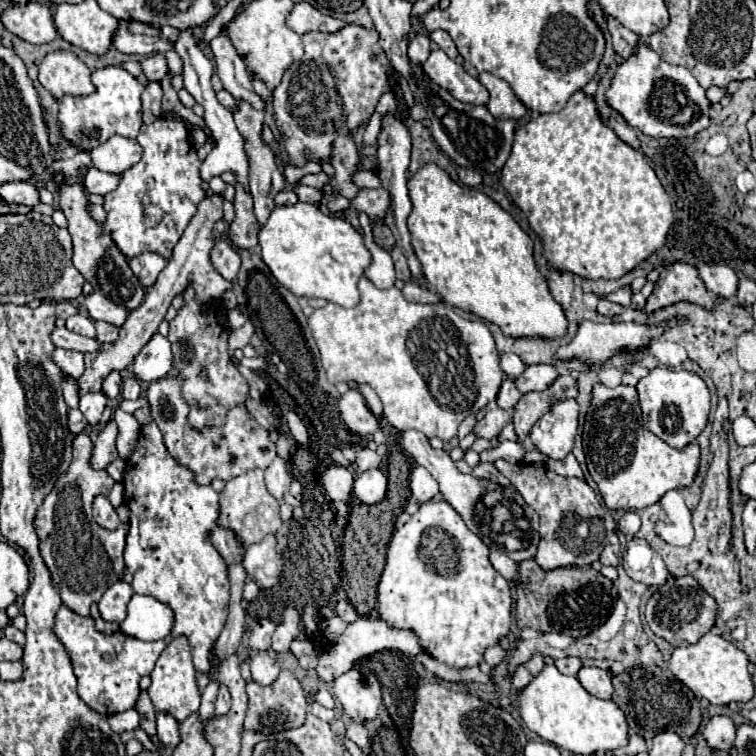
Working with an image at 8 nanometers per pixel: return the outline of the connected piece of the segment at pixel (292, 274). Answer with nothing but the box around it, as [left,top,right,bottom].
[258,204,370,308]

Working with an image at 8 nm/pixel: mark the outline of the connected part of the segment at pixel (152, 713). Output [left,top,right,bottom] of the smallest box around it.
[135,690,156,737]

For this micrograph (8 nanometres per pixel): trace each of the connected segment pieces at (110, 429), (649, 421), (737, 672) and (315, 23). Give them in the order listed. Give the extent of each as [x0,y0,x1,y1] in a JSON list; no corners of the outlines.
[[90,420,118,470],[636,366,710,448],[668,632,754,706],[286,2,344,36]]

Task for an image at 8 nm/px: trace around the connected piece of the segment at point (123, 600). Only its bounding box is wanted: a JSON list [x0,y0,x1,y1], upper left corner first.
[98,580,134,624]

